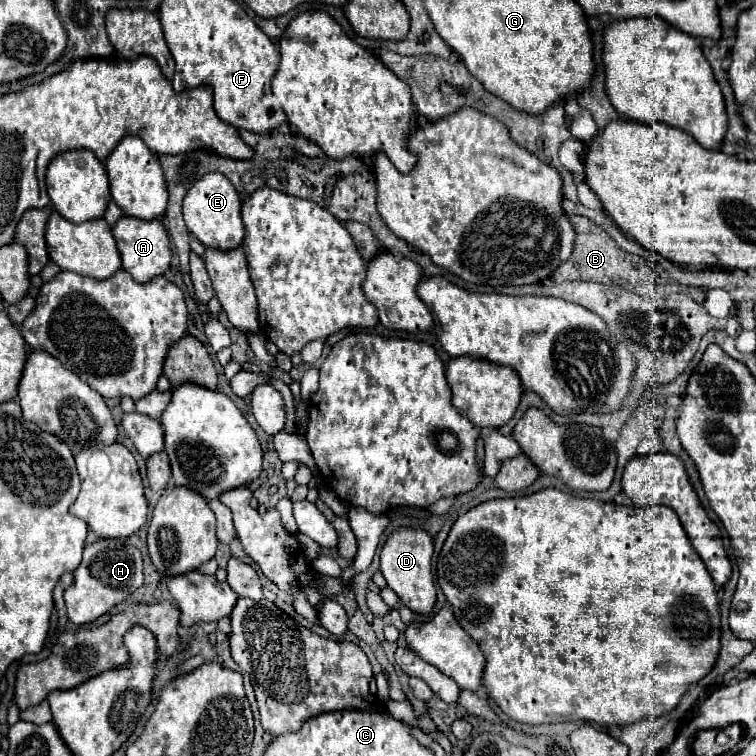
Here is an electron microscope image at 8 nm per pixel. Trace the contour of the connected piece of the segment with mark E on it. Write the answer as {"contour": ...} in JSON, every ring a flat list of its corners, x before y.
{"contour":[[208,173,204,179,198,179,190,189,188,195,184,197,182,209,184,209,184,221,188,231,204,245,204,247,214,247,214,249,236,249,240,247,244,239,244,225,240,219,240,195,228,183,224,175,218,173]]}

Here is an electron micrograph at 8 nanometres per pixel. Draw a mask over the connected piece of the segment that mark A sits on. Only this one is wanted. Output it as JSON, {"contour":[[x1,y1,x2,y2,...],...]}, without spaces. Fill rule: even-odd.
{"contour":[[120,217,116,225,112,225,112,235,116,239,120,257,122,257,122,267,132,275,134,281,146,283,156,275,164,275,170,267,170,239,166,235,164,225,156,221,144,221,144,219,134,219,134,217]]}

